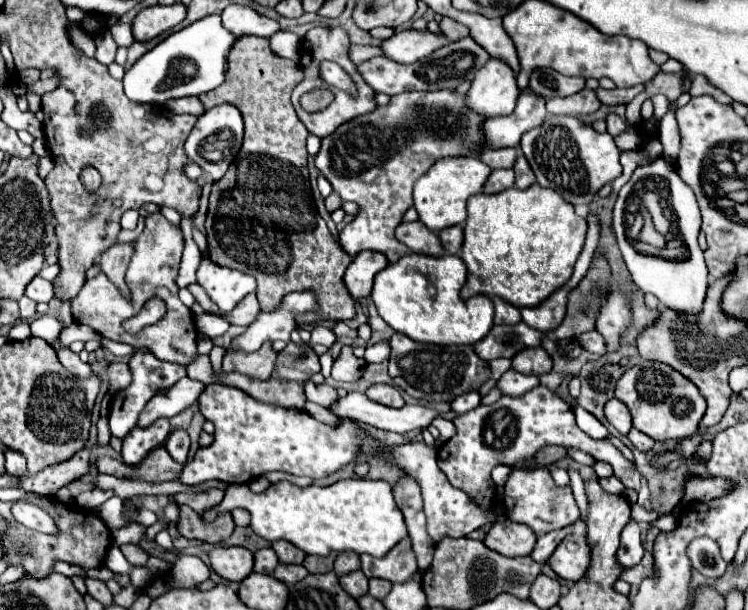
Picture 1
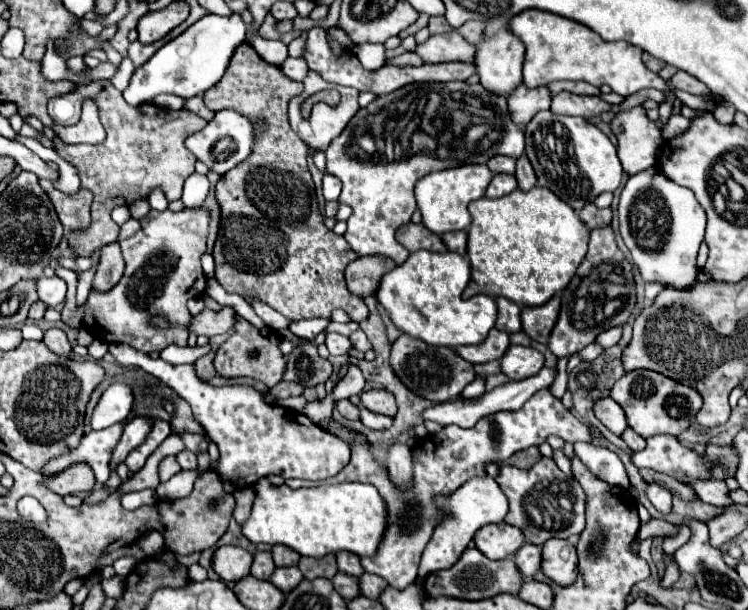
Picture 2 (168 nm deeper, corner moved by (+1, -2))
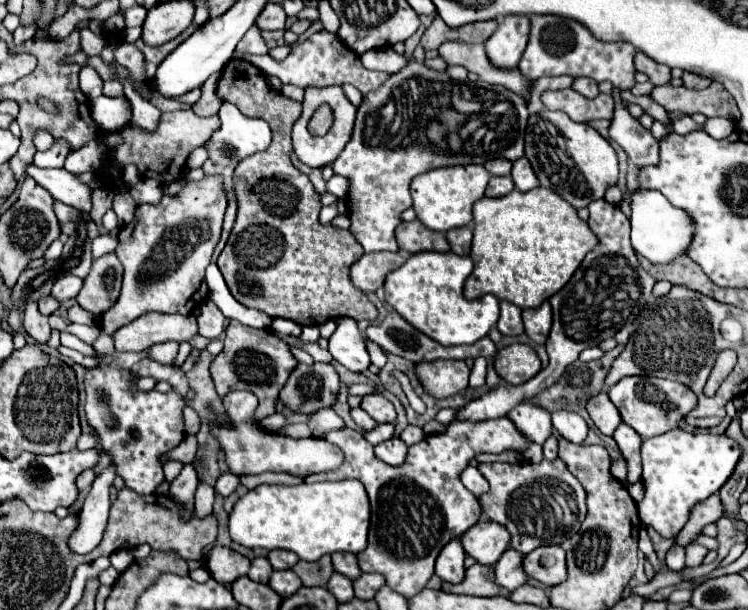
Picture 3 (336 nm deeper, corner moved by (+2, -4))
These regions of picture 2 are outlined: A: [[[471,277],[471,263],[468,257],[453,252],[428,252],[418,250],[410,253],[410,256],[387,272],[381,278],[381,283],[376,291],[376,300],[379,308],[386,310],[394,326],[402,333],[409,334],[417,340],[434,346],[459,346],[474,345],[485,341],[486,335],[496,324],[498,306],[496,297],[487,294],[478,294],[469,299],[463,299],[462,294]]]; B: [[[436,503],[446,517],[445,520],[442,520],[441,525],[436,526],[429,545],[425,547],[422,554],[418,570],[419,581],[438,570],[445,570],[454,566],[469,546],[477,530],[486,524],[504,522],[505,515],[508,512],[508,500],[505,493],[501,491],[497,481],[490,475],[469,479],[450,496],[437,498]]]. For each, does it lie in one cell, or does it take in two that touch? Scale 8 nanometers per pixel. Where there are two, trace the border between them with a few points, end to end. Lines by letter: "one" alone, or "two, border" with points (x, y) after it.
A: one
B: one

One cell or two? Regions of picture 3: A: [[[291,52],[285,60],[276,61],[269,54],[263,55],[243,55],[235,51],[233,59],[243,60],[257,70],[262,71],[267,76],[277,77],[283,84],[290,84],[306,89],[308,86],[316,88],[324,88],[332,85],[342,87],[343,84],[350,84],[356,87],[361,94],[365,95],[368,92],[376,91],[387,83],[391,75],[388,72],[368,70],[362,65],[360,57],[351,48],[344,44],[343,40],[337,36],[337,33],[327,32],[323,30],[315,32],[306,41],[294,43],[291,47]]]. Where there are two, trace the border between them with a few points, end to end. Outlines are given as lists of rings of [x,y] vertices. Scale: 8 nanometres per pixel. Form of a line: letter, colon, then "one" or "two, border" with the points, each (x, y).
A: one

